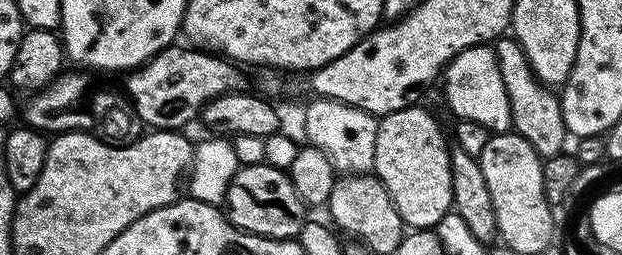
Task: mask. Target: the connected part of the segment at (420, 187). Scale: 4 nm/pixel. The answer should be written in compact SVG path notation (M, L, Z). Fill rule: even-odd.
M414 104L379 121L373 173L389 191L404 226L430 229L453 209L451 154L438 119L429 110L419 108Z

